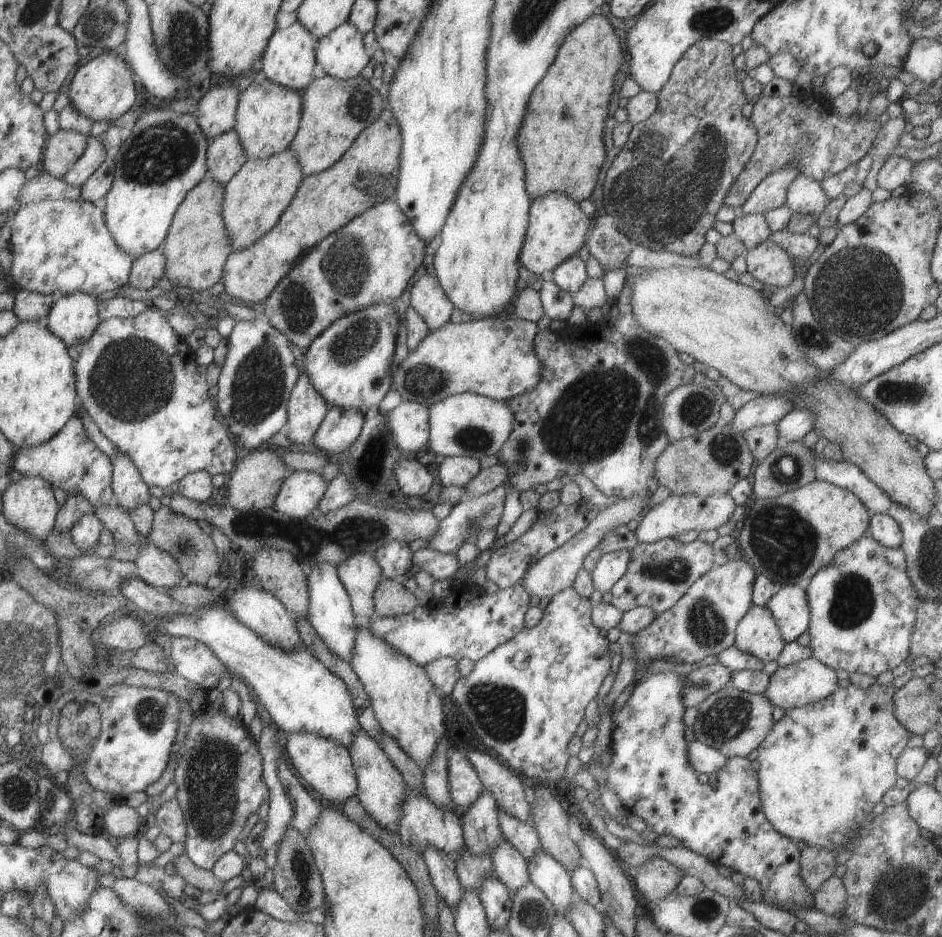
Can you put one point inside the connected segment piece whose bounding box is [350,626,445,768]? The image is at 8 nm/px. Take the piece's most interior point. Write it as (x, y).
(407, 706)

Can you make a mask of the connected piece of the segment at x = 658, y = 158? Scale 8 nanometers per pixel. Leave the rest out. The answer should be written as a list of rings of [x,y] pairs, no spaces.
[[[701,39],[694,42],[685,52],[681,58],[674,63],[673,70],[669,75],[669,80],[656,93],[657,106],[653,114],[649,118],[632,125],[628,134],[628,139],[625,144],[619,149],[618,154],[613,158],[605,177],[603,184],[605,190],[603,191],[603,202],[606,214],[610,214],[614,220],[614,226],[624,234],[631,242],[636,245],[643,245],[649,247],[653,252],[667,251],[685,257],[695,257],[697,251],[703,246],[705,242],[705,232],[713,227],[714,216],[717,209],[724,204],[723,200],[727,194],[727,190],[731,183],[737,178],[737,175],[745,168],[745,164],[756,147],[757,134],[753,123],[750,119],[741,115],[741,106],[749,102],[747,100],[744,90],[741,90],[742,82],[739,82],[735,77],[735,68],[733,66],[733,58],[731,56],[731,46],[725,42],[715,41],[711,39]]]

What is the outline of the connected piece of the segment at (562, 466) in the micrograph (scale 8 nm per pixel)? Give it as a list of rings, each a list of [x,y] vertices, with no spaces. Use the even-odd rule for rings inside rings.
[[[632,276],[625,279],[619,297],[612,300],[618,310],[613,322],[557,333],[546,328],[533,336],[533,352],[541,363],[541,378],[533,388],[506,401],[513,414],[513,429],[495,454],[497,462],[507,468],[505,488],[523,492],[563,475],[573,478],[581,474],[605,496],[619,499],[633,496],[645,502],[655,492],[658,487],[655,461],[669,443],[661,422],[663,398],[677,386],[692,383],[695,371],[679,360],[678,353],[666,340],[645,332],[637,324],[631,312],[631,280]]]

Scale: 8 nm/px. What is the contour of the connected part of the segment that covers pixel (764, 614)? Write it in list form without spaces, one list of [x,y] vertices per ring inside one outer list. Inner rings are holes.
[[[752,604],[737,622],[734,645],[763,663],[776,660],[785,644],[776,620],[766,606]]]

